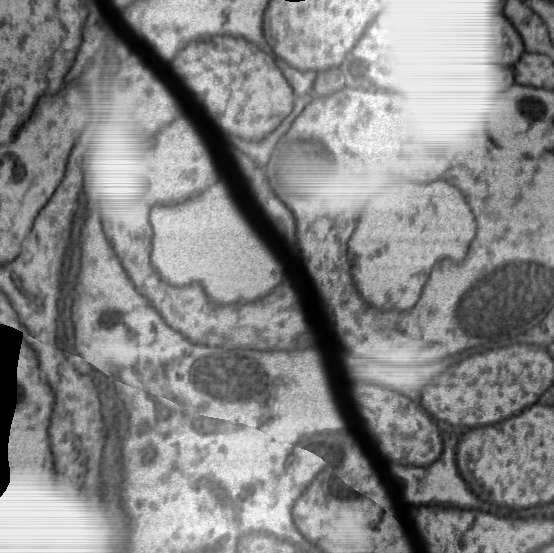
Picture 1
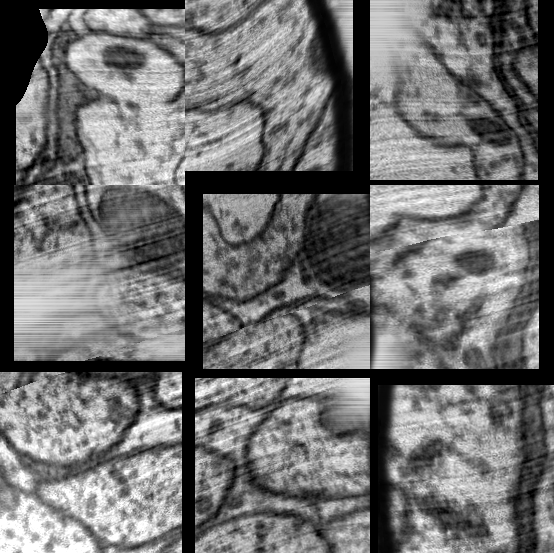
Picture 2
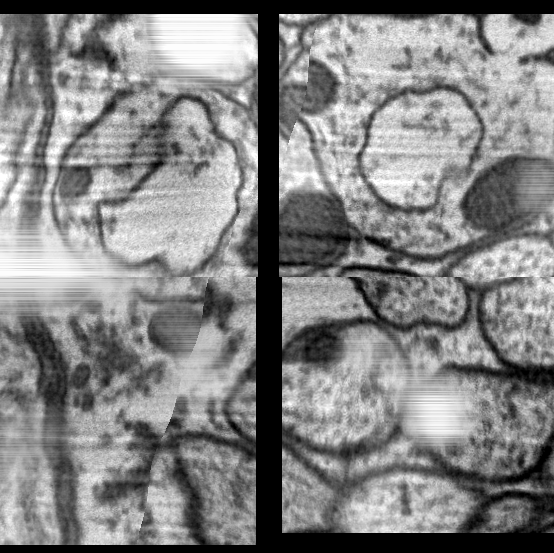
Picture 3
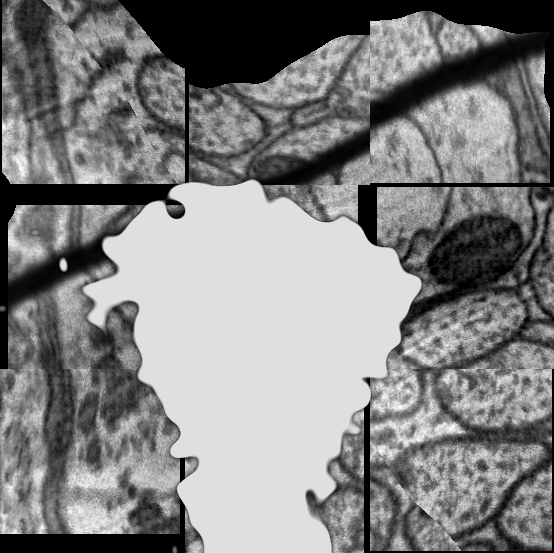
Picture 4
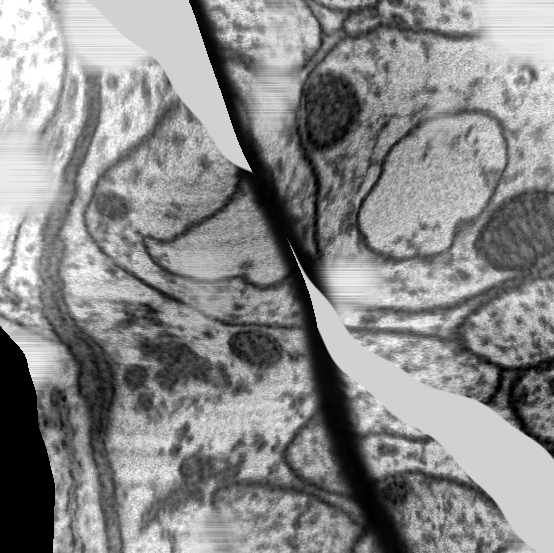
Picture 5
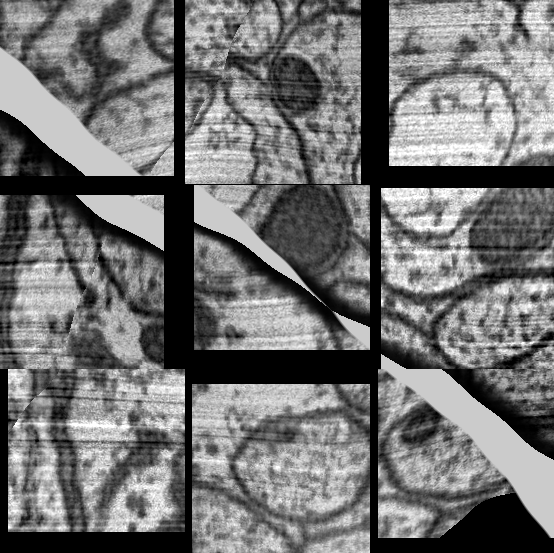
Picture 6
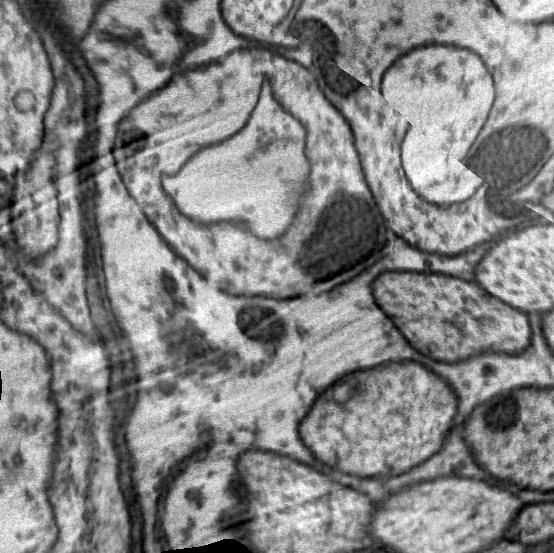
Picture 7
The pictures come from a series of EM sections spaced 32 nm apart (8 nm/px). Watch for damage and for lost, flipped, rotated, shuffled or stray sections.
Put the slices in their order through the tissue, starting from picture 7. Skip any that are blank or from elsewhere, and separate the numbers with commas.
7, 6, 5, 4, 3, 2, 1

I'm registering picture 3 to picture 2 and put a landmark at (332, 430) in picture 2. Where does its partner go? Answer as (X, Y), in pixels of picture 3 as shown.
(334, 361)

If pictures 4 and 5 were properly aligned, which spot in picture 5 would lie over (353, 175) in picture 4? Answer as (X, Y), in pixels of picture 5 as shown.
(400, 159)

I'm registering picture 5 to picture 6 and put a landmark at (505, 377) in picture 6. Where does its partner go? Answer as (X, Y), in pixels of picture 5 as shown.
(547, 394)

